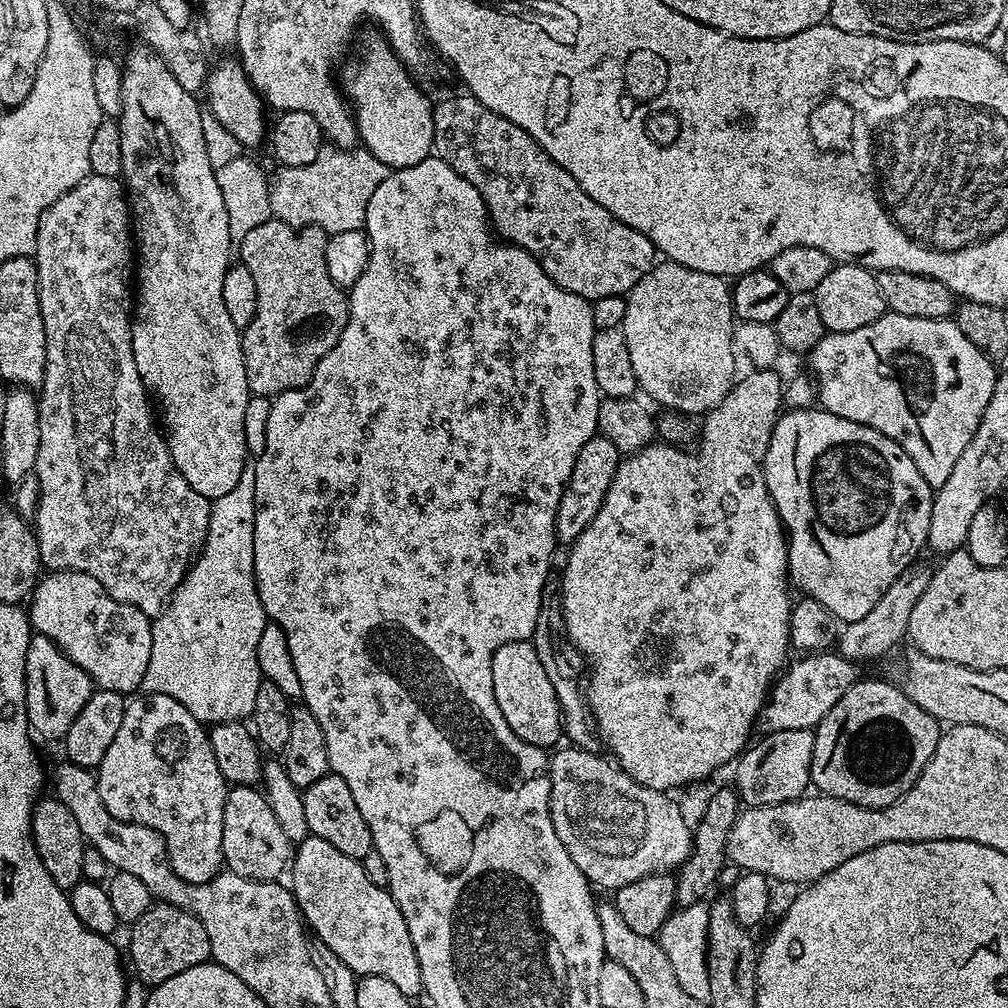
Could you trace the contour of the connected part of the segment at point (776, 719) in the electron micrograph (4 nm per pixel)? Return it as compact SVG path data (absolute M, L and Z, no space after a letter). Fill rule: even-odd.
M832 650L805 655L792 669L790 668L775 681L759 714L758 720L762 728L764 724L765 733L815 729L816 725L822 722L822 718L826 718L826 714L834 710L834 702L838 702L838 698L842 698L842 694L846 694L846 690L850 690L850 686L858 679L858 673L852 669L855 668L853 661L844 659Z

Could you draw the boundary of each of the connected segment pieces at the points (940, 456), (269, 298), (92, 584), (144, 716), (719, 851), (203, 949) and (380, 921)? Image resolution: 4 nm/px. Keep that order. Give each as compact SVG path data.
M885 311L884 315L879 316L870 326L862 326L862 330L828 332L820 339L818 346L812 348L810 359L812 359L812 372L816 375L814 388L818 393L819 407L830 414L838 414L838 418L850 418L850 422L870 426L874 430L886 434L886 438L898 442L898 446L902 446L902 450L906 450L906 454L910 454L914 466L918 466L922 478L926 478L926 482L933 490L943 489L947 485L948 479L954 474L954 466L958 462L958 458L962 458L970 438L974 438L974 434L988 410L988 403L994 394L994 386L998 379L997 365L966 338L966 334L962 334L962 330L958 330L955 319L906 318L906 314L894 314L889 311Z
M271 218L255 226L254 230L238 242L238 260L254 277L256 309L252 321L242 329L240 345L246 366L246 382L253 396L275 398L284 392L306 387L320 364L340 341L348 322L348 296L345 289L336 285L326 270L326 246L329 233L312 224L296 228L281 220Z
M71 570L49 571L37 583L31 604L31 627L77 664L97 689L132 694L143 685L152 641L152 620L145 612L115 600L90 574Z
M140 694L132 699L125 703L122 726L118 726L118 734L114 734L114 742L110 742L110 746L106 746L106 754L94 772L96 789L102 800L102 806L110 812L115 820L121 820L127 824L150 826L154 830L158 830L158 834L162 834L164 839L166 859L176 871L178 878L182 878L186 882L198 882L199 884L207 880L213 880L224 864L224 855L222 854L222 818L224 817L224 807L226 806L230 785L224 779L222 770L218 770L218 758L212 749L212 737L209 729L196 720L194 714L190 714L190 710L186 710L186 706L182 706L182 702L178 702L166 694Z
M720 788L708 800L705 806L705 816L701 818L700 825L694 828L694 847L688 855L688 861L681 864L675 873L676 882L675 903L681 908L691 904L699 904L705 899L708 891L713 891L716 880L725 871L726 849L728 846L728 831L736 821L742 805L733 789Z
M153 903L142 918L131 925L132 941L128 948L132 951L132 964L136 967L135 979L145 986L167 985L174 974L182 974L182 970L190 970L190 966L209 963L212 951L210 938L206 938L206 930L202 922L194 914L184 912L178 906Z
M310 834L295 845L290 876L291 872L290 891L296 897L296 907L327 951L350 966L357 977L390 978L409 998L421 995L422 974L406 918L402 918L402 910L398 910L391 892L366 878L361 861L342 854L342 850L334 850L330 842Z

